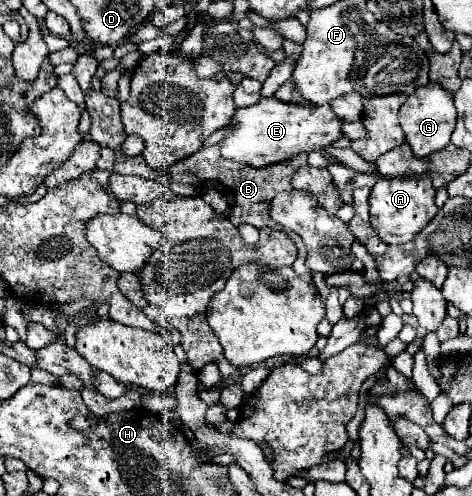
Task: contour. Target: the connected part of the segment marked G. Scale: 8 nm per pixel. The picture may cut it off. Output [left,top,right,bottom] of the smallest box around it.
[398,82,456,158]

